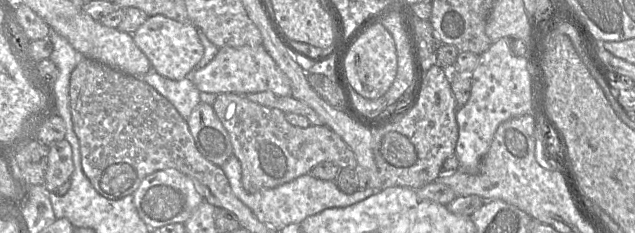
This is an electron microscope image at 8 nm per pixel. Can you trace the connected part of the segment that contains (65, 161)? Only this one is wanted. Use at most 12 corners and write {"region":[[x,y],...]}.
{"region":[[66,139],[47,146],[44,186],[54,192],[74,171]]}

